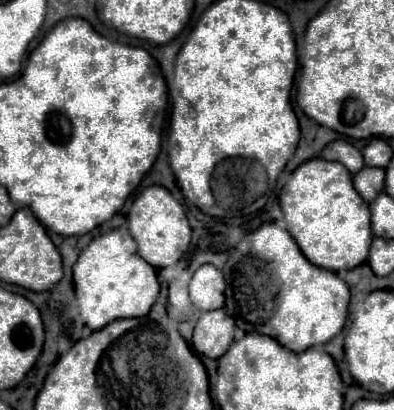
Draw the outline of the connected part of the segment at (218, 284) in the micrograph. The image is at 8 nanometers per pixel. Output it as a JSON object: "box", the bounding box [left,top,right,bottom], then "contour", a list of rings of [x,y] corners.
{"box":[189,263,225,311],"contour":[[[209,263],[201,265],[189,283],[189,297],[193,305],[201,311],[223,307],[225,303],[223,291],[225,291],[223,275],[215,265]]]}

